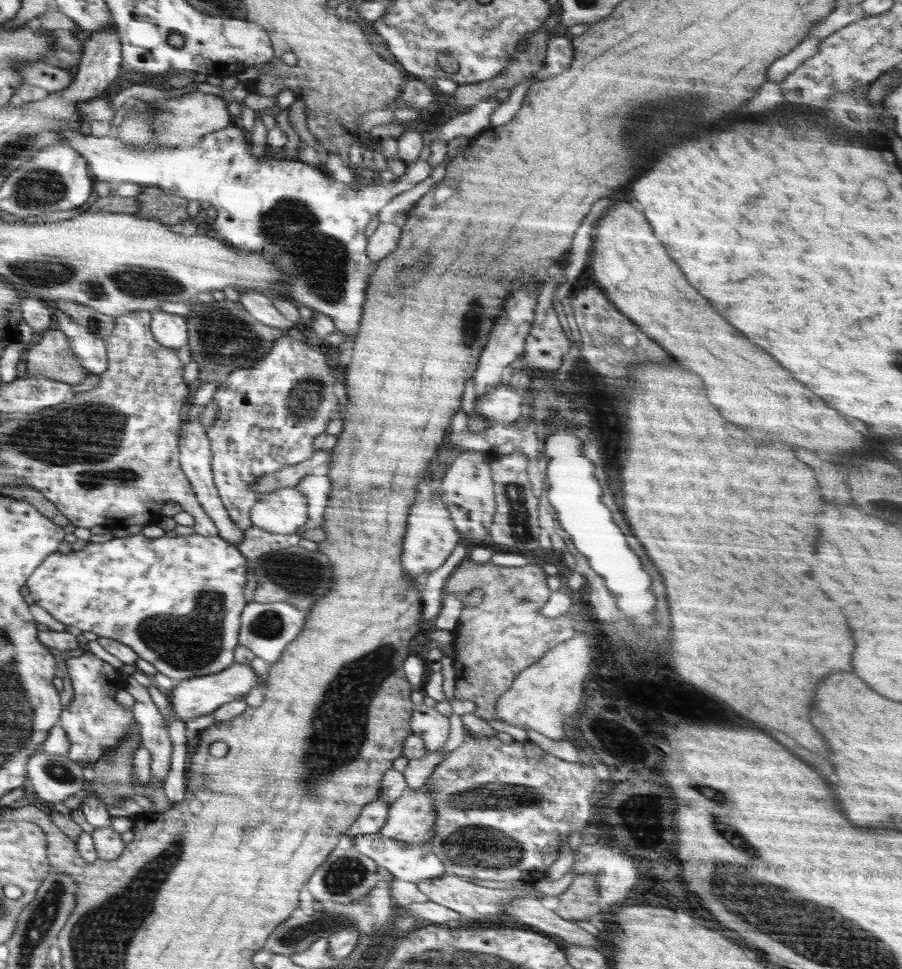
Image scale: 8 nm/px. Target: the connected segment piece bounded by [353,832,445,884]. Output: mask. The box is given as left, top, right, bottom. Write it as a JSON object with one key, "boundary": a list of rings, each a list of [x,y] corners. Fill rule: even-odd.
{"boundary":[[[378,833],[372,835],[359,835],[353,841],[353,851],[359,852],[374,860],[378,867],[388,870],[394,878],[403,882],[417,884],[426,880],[441,878],[444,873],[443,862],[431,851],[429,842],[418,847],[386,839]]]}

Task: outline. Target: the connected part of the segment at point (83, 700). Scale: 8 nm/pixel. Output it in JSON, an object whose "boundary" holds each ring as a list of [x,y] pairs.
{"boundary":[[[82,643],[78,648],[83,650],[83,654],[66,660],[74,698],[66,706],[65,712],[62,712],[59,725],[68,735],[70,742],[67,757],[78,762],[84,770],[91,770],[102,754],[118,748],[118,744],[128,736],[130,728],[134,726],[135,718],[131,709],[114,700],[118,690],[124,690],[131,678],[120,674],[119,670],[114,670],[109,663],[96,657]]]}

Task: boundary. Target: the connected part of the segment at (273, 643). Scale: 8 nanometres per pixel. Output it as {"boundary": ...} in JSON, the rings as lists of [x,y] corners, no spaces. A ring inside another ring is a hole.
{"boundary":[[[250,602],[242,610],[238,644],[250,648],[255,656],[259,656],[267,664],[274,664],[280,660],[286,646],[298,638],[298,634],[304,628],[304,620],[306,620],[306,612],[286,602]]]}

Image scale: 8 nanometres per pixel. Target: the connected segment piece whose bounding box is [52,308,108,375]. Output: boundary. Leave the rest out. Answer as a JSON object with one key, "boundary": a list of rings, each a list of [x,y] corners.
{"boundary":[[[60,308],[52,310],[54,323],[62,333],[69,336],[73,353],[81,361],[81,365],[90,373],[100,375],[108,369],[107,351],[104,340],[97,338],[82,326],[75,324]]]}

